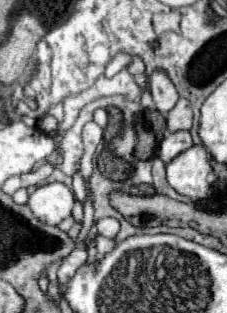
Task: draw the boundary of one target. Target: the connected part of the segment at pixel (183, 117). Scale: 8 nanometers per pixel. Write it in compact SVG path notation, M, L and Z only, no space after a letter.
M180 98L178 104L166 114L166 124L170 132L176 130L190 130L192 126L192 108L186 98Z

